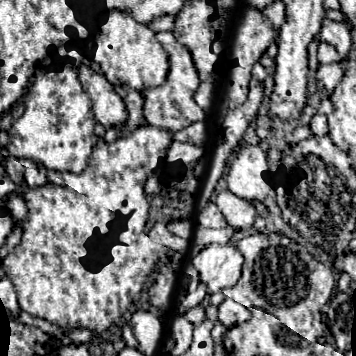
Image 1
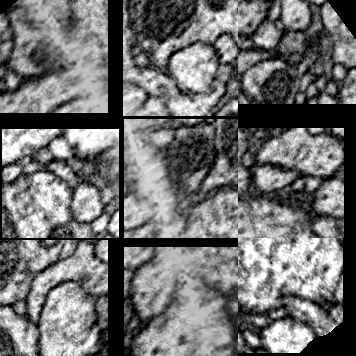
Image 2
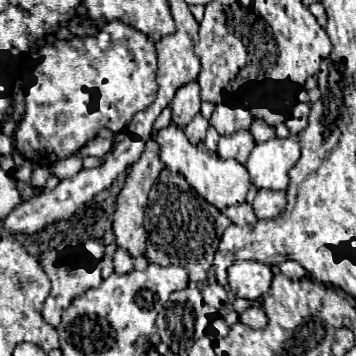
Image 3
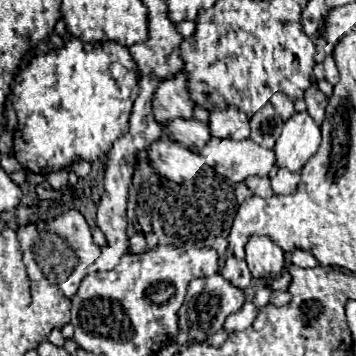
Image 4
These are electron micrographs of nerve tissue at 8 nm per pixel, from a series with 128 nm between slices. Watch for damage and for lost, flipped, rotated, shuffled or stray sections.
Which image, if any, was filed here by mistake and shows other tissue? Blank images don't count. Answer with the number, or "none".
none

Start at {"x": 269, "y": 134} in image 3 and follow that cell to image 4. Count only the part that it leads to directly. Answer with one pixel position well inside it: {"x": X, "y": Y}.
{"x": 284, "y": 107}

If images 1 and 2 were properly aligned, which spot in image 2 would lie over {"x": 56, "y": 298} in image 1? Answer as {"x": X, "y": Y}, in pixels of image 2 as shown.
{"x": 316, "y": 241}

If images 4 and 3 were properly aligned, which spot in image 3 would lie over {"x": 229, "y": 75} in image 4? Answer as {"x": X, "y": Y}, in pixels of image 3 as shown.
{"x": 238, "y": 65}

